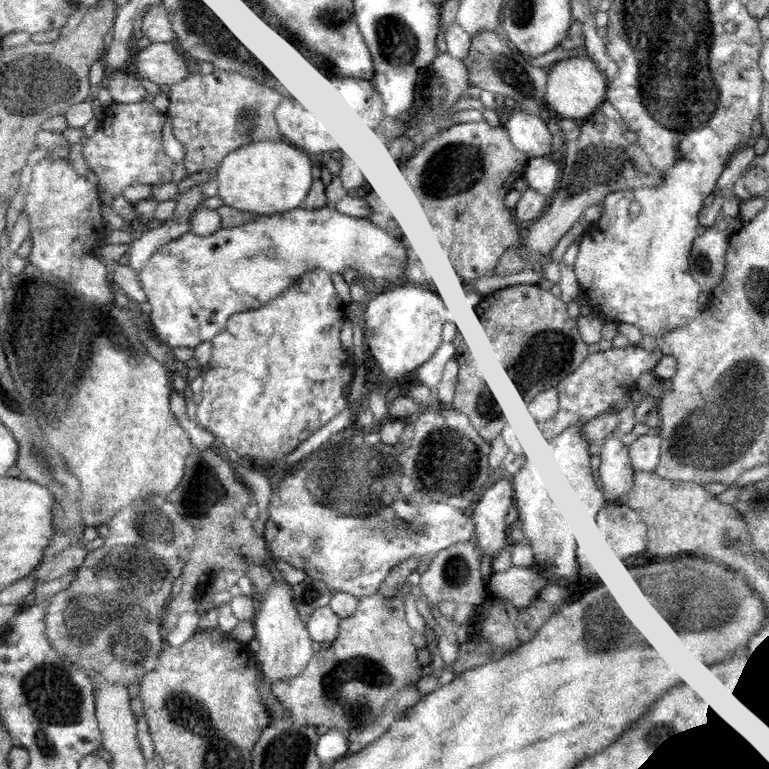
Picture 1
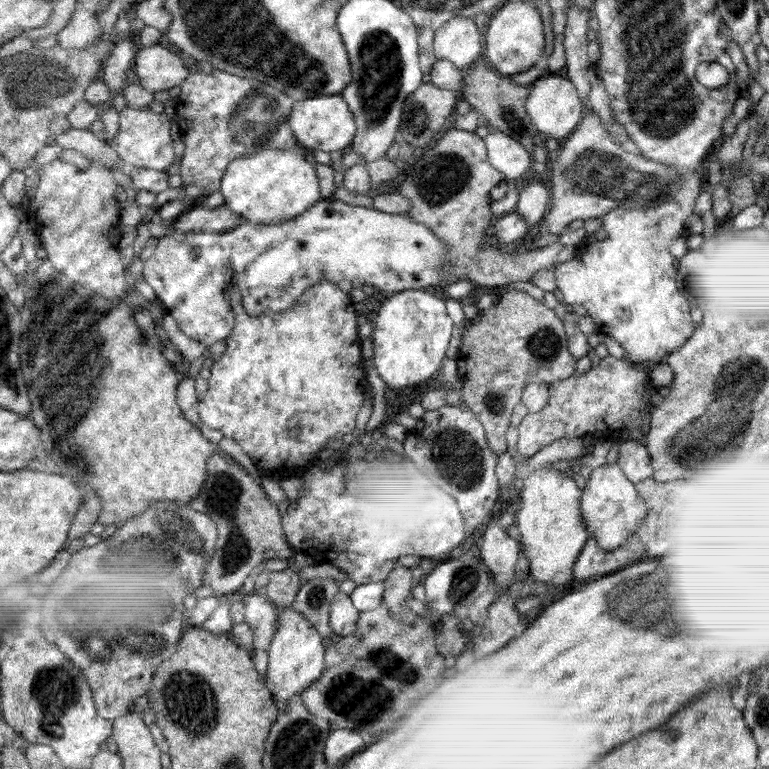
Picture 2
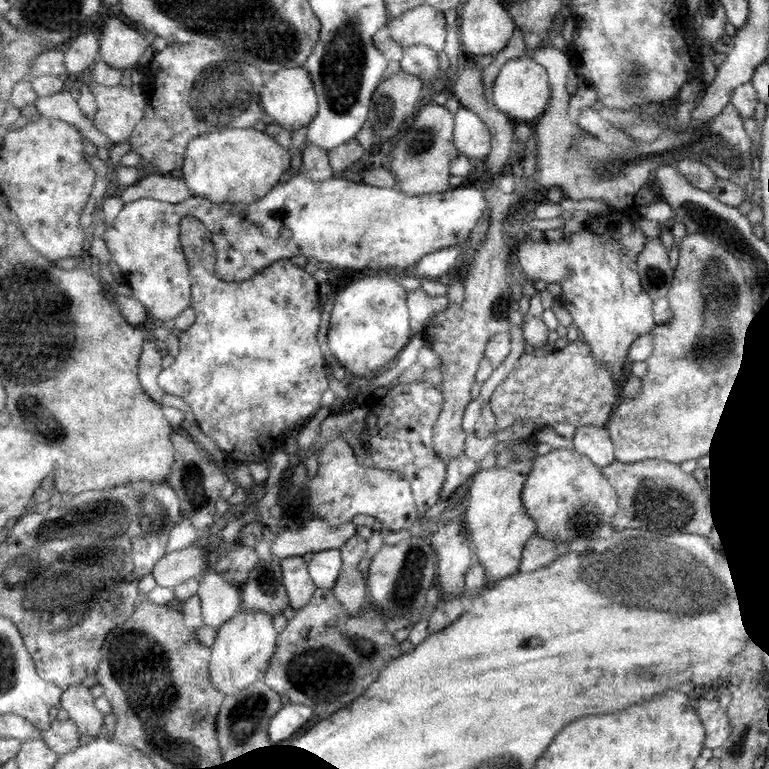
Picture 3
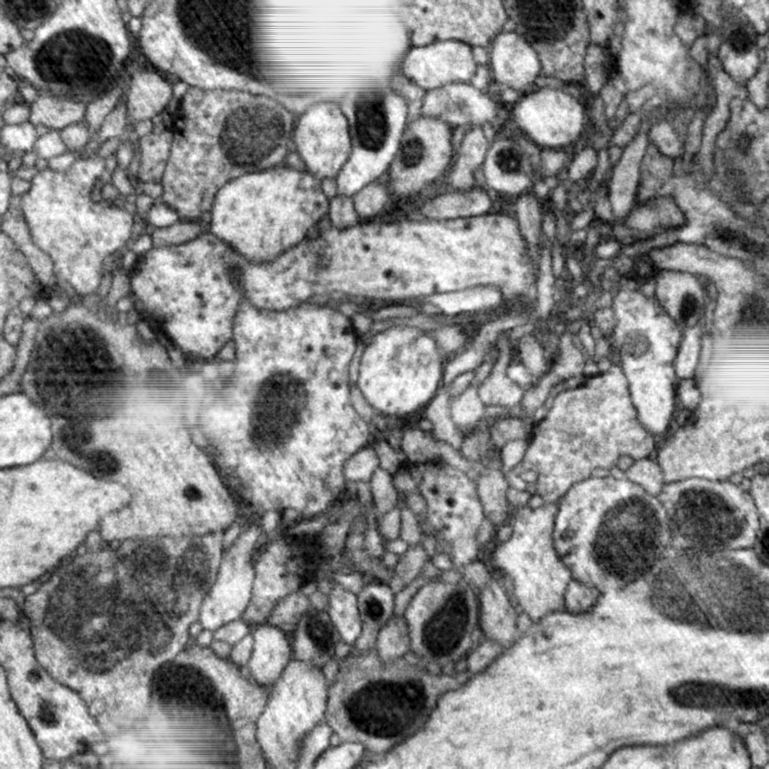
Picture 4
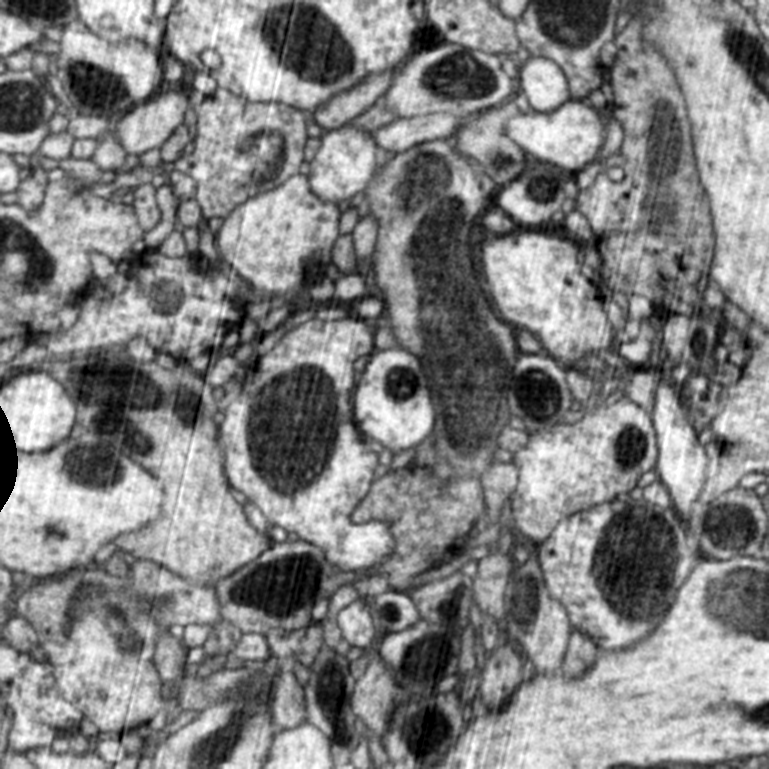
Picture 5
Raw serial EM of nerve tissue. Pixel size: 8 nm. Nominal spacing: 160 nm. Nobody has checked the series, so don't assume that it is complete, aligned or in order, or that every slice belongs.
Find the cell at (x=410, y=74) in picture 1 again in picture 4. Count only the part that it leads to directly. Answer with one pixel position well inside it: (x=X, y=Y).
(x=379, y=118)

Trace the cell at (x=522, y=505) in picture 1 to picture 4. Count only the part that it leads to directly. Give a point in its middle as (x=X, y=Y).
(x=535, y=571)

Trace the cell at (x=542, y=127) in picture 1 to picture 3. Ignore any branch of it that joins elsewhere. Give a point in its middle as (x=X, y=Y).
(x=470, y=133)

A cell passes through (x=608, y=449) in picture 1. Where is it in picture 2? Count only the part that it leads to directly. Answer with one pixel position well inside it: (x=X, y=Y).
(x=613, y=510)

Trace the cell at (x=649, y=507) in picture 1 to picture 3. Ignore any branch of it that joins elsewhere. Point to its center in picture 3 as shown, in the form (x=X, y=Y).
(x=656, y=496)

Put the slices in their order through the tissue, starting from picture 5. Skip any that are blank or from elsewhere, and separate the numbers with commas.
5, 4, 3, 2, 1

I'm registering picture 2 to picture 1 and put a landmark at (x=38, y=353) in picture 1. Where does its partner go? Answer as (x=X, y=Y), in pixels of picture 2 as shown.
(x=49, y=345)

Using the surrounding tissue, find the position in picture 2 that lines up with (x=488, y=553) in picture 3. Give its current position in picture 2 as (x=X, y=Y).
(x=533, y=579)

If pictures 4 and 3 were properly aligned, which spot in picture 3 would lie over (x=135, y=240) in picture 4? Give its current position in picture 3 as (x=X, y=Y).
(x=100, y=202)

